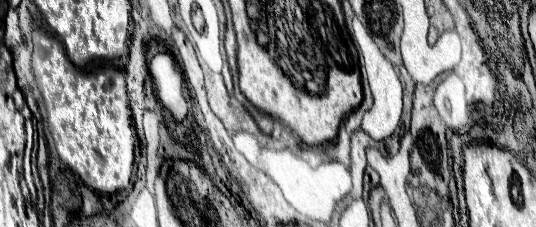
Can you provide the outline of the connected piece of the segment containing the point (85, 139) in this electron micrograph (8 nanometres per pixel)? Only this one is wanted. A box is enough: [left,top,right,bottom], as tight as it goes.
[32,30,134,194]

